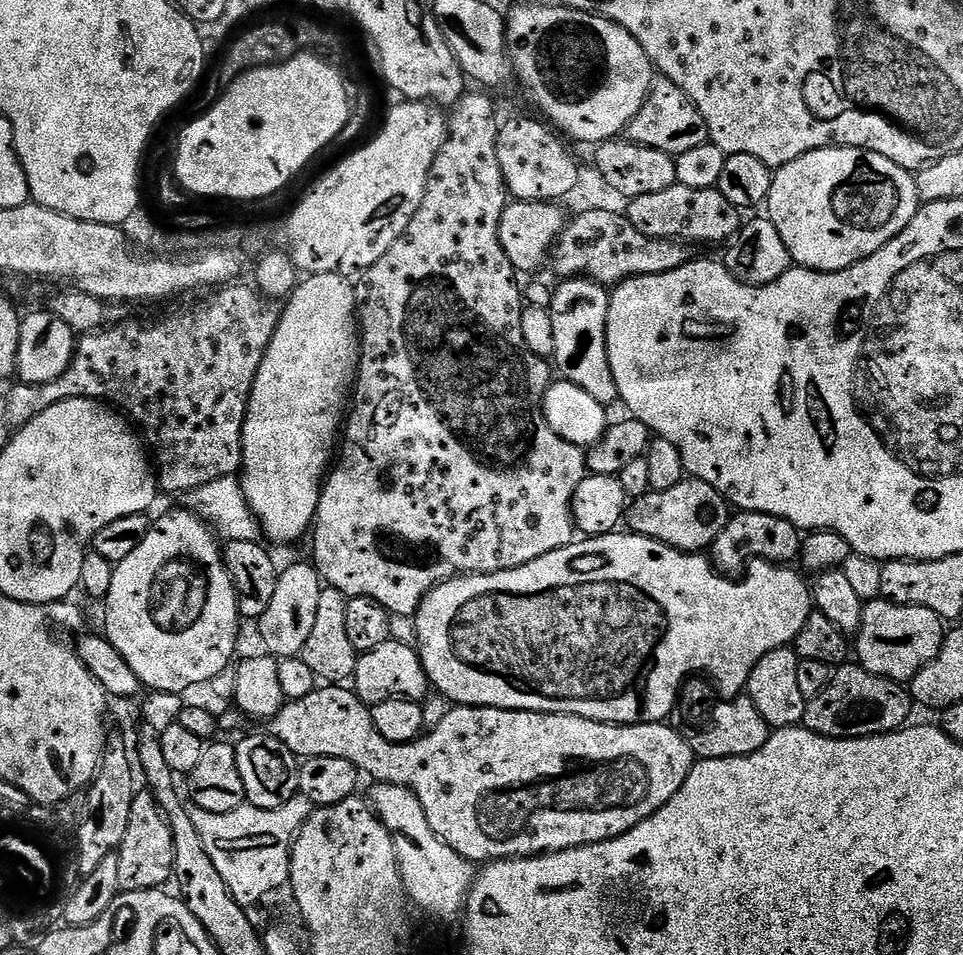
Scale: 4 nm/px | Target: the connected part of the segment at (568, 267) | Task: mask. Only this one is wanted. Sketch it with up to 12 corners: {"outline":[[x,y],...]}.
{"outline":[[592,208],[552,245],[560,278],[615,286],[678,270],[683,240]]}

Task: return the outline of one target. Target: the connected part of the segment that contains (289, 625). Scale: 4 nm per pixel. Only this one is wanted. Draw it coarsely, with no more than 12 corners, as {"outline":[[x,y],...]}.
{"outline":[[311,563],[280,572],[258,621],[263,651],[299,656],[318,615]]}

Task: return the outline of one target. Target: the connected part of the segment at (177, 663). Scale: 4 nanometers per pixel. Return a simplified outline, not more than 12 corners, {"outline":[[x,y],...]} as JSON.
{"outline":[[190,511],[114,567],[103,635],[141,685],[230,668],[240,603]]}

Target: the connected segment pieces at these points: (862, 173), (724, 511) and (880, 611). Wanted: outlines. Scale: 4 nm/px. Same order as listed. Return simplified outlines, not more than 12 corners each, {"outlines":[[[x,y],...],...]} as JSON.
{"outlines":[[[862,148],[775,169],[766,201],[793,265],[853,268],[921,204]],[[691,478],[626,509],[627,531],[679,552],[711,549],[730,505]],[[865,603],[860,667],[910,682],[938,654],[945,621],[922,606]]]}

